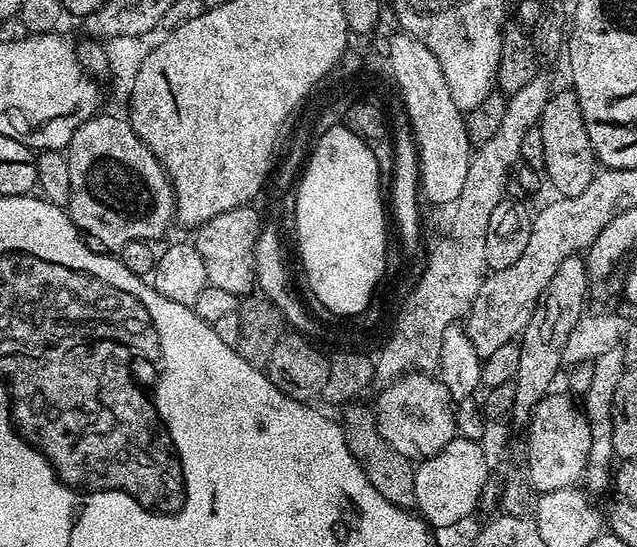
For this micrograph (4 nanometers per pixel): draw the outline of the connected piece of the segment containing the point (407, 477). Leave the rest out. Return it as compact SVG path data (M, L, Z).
M353 401L347 404L343 411L344 440L350 453L358 461L362 473L366 473L370 485L374 485L374 489L378 489L378 493L382 493L382 497L386 497L386 501L405 509L415 508L414 477L416 469L413 460L402 457L402 453L398 453L398 449L394 449L394 445L390 445L390 441L386 441L386 437L382 437L371 406L363 407L360 401Z

